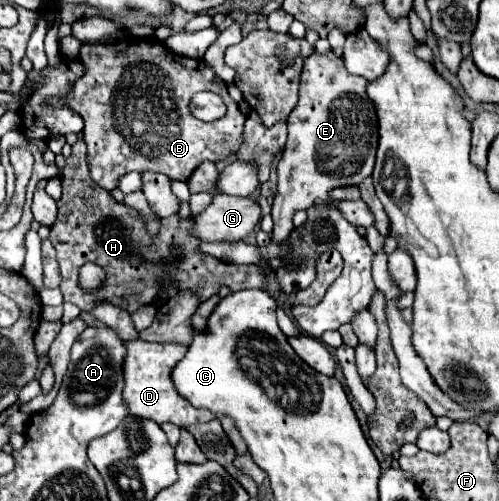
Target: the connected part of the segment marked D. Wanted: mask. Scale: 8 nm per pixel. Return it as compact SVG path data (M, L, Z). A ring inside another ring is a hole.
M140 338L136 340L126 340L124 342L128 350L128 358L124 358L122 364L122 376L124 376L124 404L128 406L128 412L138 418L148 418L154 420L156 424L172 422L176 426L190 426L198 422L208 422L214 416L208 410L194 408L186 398L182 398L170 378L170 370L178 360L184 358L186 346L180 344L156 344L156 342L144 342Z

